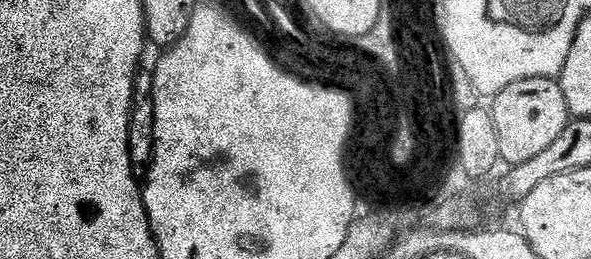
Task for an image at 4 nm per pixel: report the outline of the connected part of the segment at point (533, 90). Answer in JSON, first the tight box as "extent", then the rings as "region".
{"extent":[489,77,572,167],"region":[[[533,77],[532,79],[520,79],[520,83],[512,83],[504,87],[504,91],[493,94],[494,106],[489,106],[492,115],[492,123],[496,123],[496,143],[500,147],[500,158],[507,161],[507,166],[513,167],[520,163],[528,163],[528,159],[540,155],[554,142],[557,137],[568,127],[572,119],[568,99],[564,99],[561,80],[553,77]]]}

